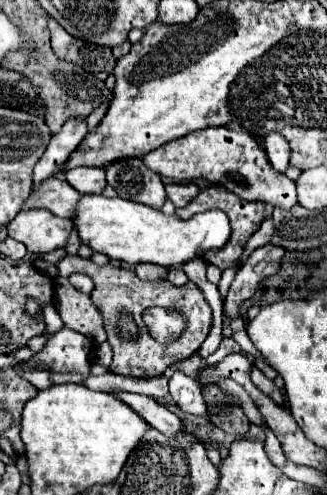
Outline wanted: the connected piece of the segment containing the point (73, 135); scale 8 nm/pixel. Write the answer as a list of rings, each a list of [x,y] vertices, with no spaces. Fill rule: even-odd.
[[[71,118],[63,124],[63,128],[51,136],[51,142],[43,154],[43,158],[35,164],[35,176],[33,176],[33,186],[43,182],[49,176],[57,176],[63,164],[67,162],[67,156],[79,146],[79,142],[85,138],[89,132],[87,120],[83,118]]]

